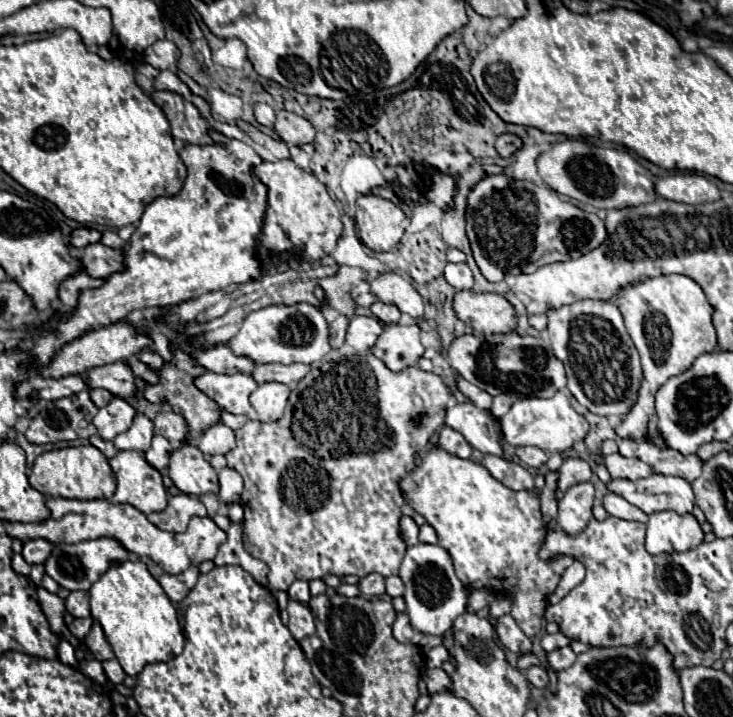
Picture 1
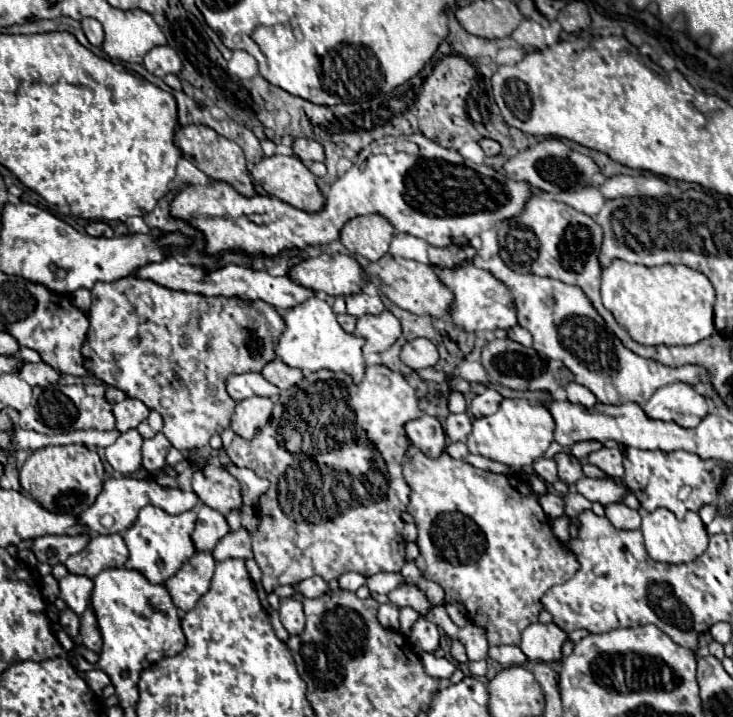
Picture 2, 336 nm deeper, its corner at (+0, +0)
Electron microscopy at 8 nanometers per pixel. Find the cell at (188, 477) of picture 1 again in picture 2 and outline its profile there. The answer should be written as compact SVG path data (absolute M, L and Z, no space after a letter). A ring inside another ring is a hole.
M207 465L193 473L193 491L211 509L229 515L233 509L241 509L241 485L223 467Z

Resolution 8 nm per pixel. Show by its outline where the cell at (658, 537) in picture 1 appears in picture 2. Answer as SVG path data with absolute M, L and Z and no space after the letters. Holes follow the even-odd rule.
M657 509L653 513L643 513L641 533L645 537L645 549L653 561L675 563L675 565L697 559L707 549L707 541L709 541L709 535L705 531L701 517L693 511L687 511L681 521L669 509Z

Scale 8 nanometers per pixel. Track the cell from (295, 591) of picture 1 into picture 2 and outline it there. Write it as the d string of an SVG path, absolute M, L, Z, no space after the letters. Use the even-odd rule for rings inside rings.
M309 577L309 579L305 579L305 581L301 581L299 585L297 585L297 591L303 595L303 597L321 597L321 595L325 595L327 591L329 591L329 587L327 587L327 583L321 579L321 577Z

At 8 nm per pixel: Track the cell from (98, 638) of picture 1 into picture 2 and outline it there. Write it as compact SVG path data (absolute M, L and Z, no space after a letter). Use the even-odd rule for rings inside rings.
M91 607L81 615L81 633L79 633L79 639L81 639L81 643L87 649L91 649L95 653L99 653L101 647L103 647L101 633L99 633L99 627L97 627L97 619L95 619L95 613L93 613Z

